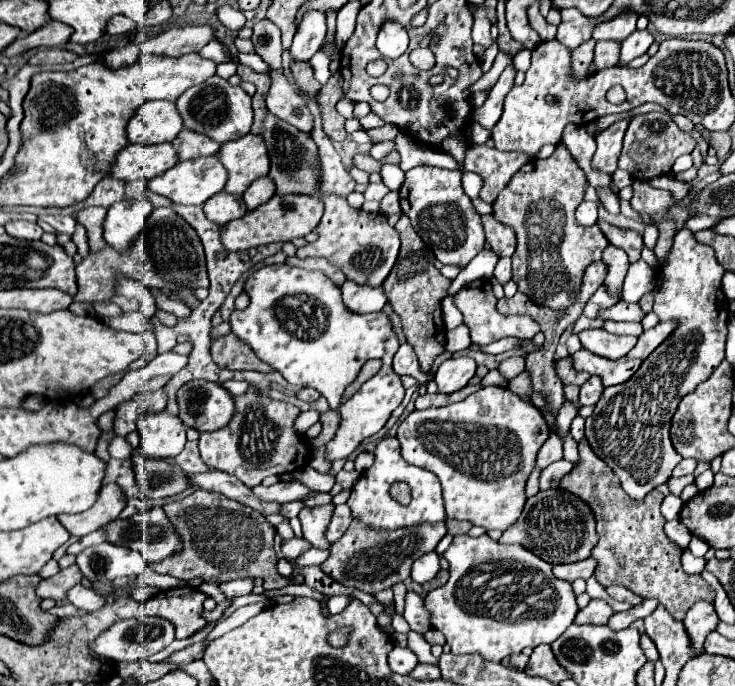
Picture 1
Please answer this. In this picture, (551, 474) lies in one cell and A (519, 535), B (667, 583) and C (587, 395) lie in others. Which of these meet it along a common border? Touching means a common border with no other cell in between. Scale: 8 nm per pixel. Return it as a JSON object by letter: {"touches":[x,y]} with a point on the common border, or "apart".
{"A":{"touches":[549,489]},"B":{"touches":[566,474]},"C":"apart"}

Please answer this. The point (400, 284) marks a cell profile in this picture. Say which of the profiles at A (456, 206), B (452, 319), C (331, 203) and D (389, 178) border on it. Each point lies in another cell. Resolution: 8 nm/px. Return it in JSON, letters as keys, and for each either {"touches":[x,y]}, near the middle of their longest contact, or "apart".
{"A":{"touches":[419,236]},"B":{"touches":[441,313]},"C":{"touches":[397,255]},"D":"apart"}

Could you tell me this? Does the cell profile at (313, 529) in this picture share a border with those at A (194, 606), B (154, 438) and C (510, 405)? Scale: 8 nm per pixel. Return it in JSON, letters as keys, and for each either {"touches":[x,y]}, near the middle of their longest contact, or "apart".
{"A":"apart","B":"apart","C":"apart"}

